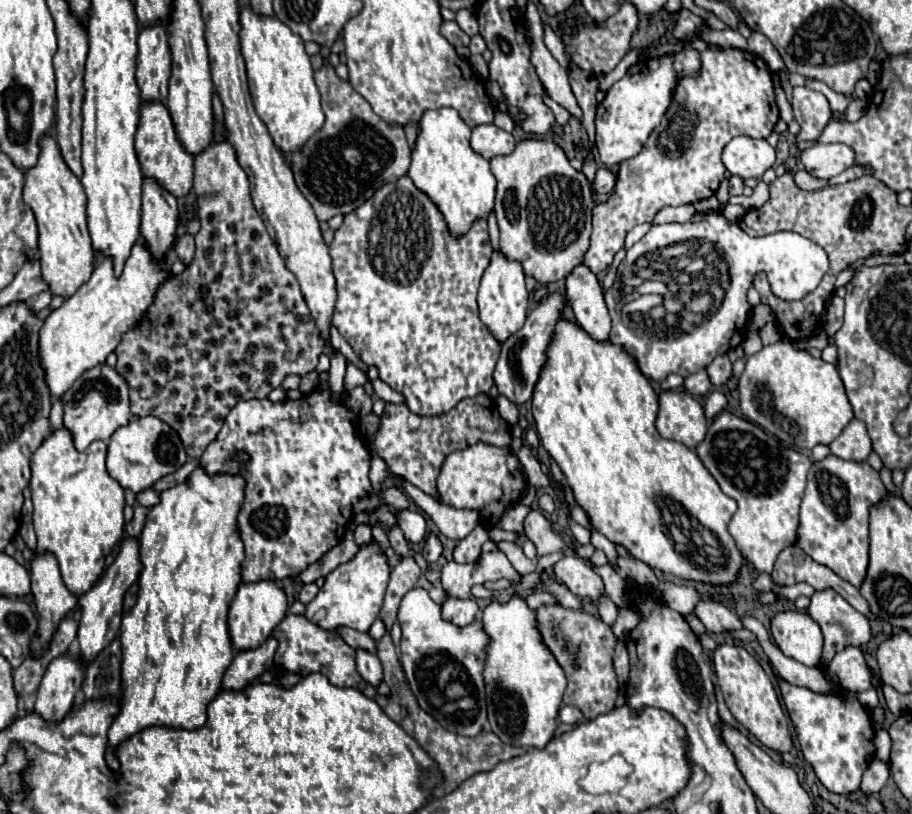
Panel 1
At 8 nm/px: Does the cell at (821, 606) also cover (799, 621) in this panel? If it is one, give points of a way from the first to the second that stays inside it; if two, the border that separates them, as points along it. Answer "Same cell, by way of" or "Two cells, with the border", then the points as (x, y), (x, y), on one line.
Two cells, with the border (806, 611), (806, 614), (818, 624), (823, 634), (823, 670)

